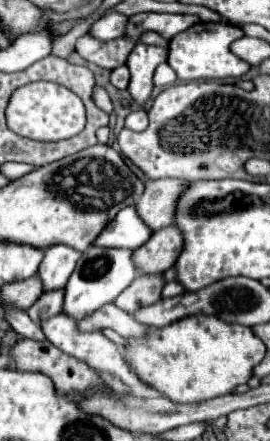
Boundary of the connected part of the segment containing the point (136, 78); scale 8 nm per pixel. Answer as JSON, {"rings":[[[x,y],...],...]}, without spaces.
{"rings":[[[138,43],[134,51],[128,55],[128,69],[130,69],[130,85],[128,91],[132,99],[140,105],[146,103],[146,99],[152,93],[152,75],[154,69],[167,60],[167,49],[159,46]]]}

